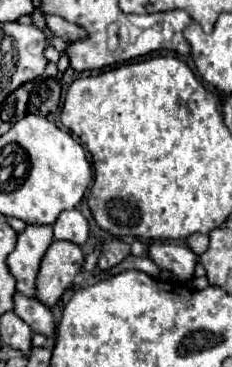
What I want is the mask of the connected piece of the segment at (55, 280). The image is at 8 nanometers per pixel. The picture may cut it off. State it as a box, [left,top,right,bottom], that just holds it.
[37,241,85,307]

